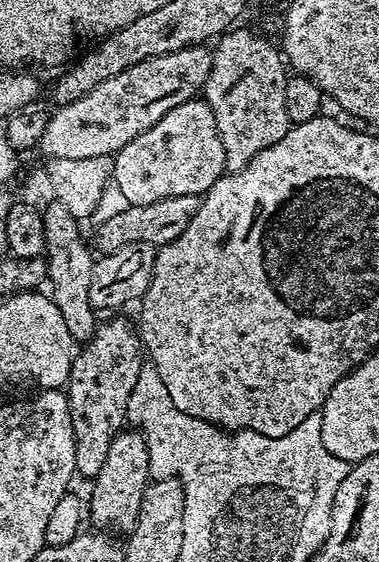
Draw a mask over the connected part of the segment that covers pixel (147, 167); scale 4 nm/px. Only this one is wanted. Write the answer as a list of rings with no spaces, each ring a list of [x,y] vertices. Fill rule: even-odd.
[[[194,100],[171,108],[171,112],[164,114],[151,128],[147,128],[142,134],[135,136],[135,140],[128,142],[113,158],[111,182],[118,185],[120,191],[127,196],[129,205],[142,206],[155,204],[164,198],[205,194],[211,184],[215,184],[215,180],[219,180],[224,173],[226,169],[223,146],[211,108],[204,100]]]

